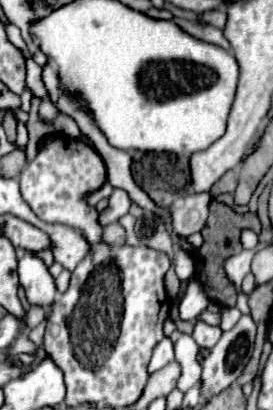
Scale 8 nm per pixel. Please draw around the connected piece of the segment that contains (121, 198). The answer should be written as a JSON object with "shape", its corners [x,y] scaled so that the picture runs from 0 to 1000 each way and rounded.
{"shape":[[[425,459],[425,463],[410,468],[403,488],[396,488],[388,512],[374,512],[366,527],[359,527],[366,551],[396,551],[396,546],[410,546],[410,541],[432,541],[432,537],[469,517],[476,498],[484,498],[484,488],[469,483],[469,473],[462,473],[454,463],[432,463],[432,459]]]}

